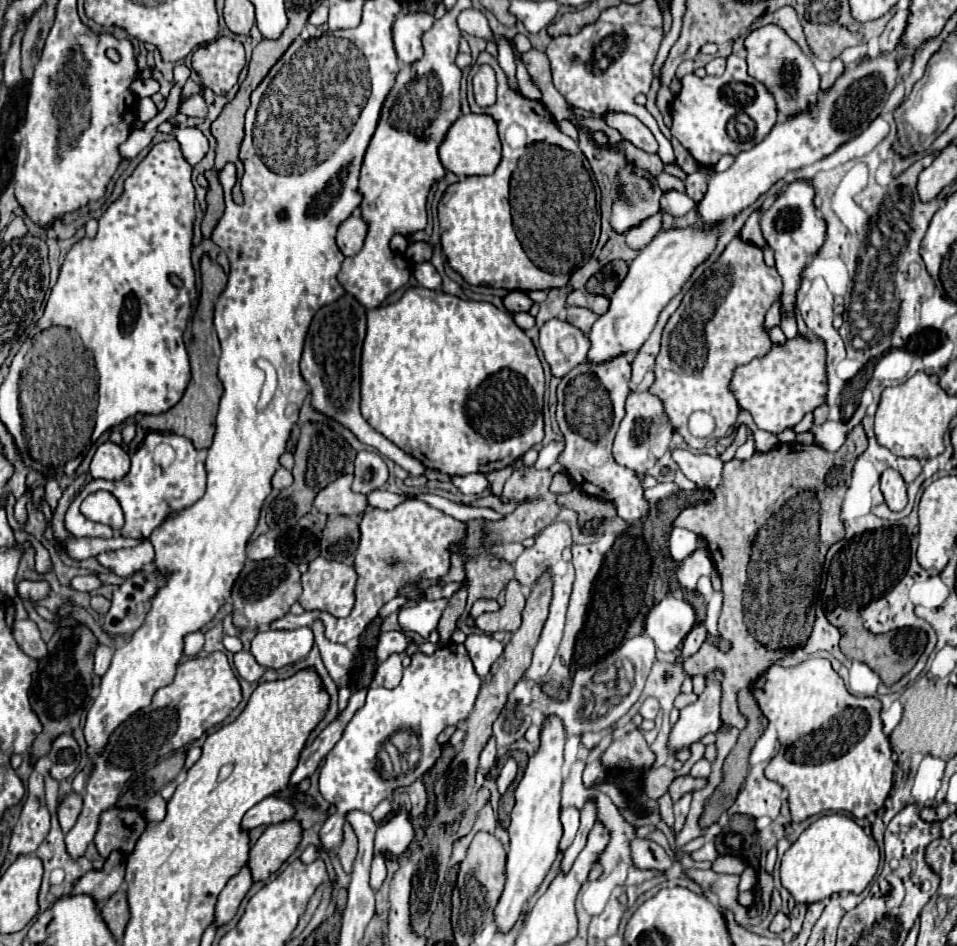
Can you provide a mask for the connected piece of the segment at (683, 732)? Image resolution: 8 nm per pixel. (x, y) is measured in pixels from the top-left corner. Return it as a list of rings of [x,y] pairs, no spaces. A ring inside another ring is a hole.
[[[713,673],[707,679],[705,691],[699,695],[699,699],[693,705],[681,709],[679,721],[673,725],[667,739],[669,757],[675,757],[675,753],[681,749],[689,749],[695,741],[703,739],[707,733],[715,733],[721,727],[719,685],[721,673]]]

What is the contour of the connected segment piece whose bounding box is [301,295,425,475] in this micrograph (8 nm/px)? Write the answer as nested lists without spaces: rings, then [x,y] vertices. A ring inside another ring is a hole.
[[[345,295],[339,301],[325,305],[323,309],[317,311],[309,327],[303,357],[301,357],[301,375],[311,387],[311,407],[331,419],[337,419],[337,423],[349,429],[361,443],[375,447],[381,455],[387,455],[397,465],[407,469],[409,475],[423,475],[425,467],[417,459],[409,457],[405,451],[395,447],[385,435],[369,427],[369,423],[359,413],[359,395],[361,395],[359,363],[361,363],[363,339],[365,339],[365,309],[355,297]]]

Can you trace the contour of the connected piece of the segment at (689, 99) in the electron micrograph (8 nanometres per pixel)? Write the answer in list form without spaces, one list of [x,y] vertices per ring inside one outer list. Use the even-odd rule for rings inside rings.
[[[735,55],[727,57],[727,71],[723,77],[707,75],[701,79],[691,73],[681,79],[681,85],[683,87],[681,87],[679,95],[675,97],[673,109],[671,109],[671,117],[673,117],[671,135],[677,137],[681,141],[681,145],[685,149],[689,149],[689,153],[695,157],[695,161],[705,167],[715,165],[725,153],[737,155],[745,149],[751,149],[775,125],[777,111],[773,105],[773,97],[769,97],[769,93],[765,93],[765,87],[761,83],[753,81],[753,77],[747,75],[747,63],[741,57],[735,57]],[[741,111],[745,111],[757,125],[757,131],[755,131],[751,143],[737,143],[737,141],[729,139],[727,131],[725,131],[727,121]]]

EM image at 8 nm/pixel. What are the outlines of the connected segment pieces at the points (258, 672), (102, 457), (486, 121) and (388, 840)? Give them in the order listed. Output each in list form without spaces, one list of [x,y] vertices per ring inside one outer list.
[[[239,651],[233,657],[233,663],[237,673],[248,682],[258,682],[265,673],[265,669],[261,667],[255,658],[248,651]]]
[[[111,441],[103,443],[91,461],[93,479],[121,481],[127,473],[129,473],[129,455]]]
[[[469,113],[469,115],[461,115],[449,129],[449,133],[445,135],[445,141],[441,143],[439,149],[439,157],[441,163],[447,171],[465,177],[465,175],[491,175],[499,161],[501,161],[501,141],[499,141],[499,133],[497,133],[497,123],[491,115],[477,115],[477,113]]]
[[[401,809],[391,819],[379,825],[375,835],[375,849],[373,855],[403,855],[413,841],[413,827],[409,823],[409,813]]]

